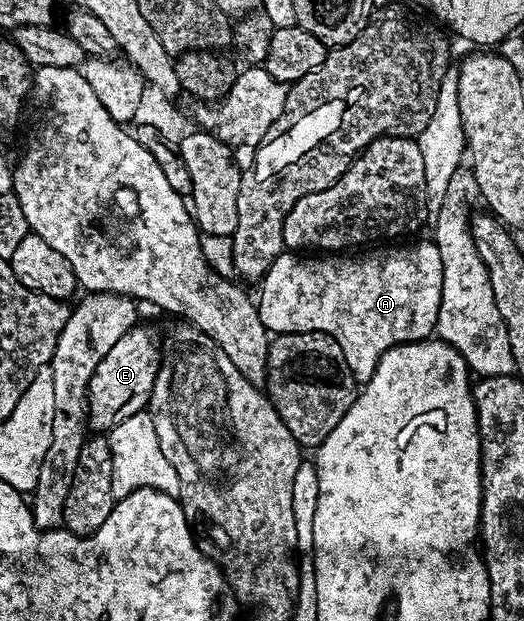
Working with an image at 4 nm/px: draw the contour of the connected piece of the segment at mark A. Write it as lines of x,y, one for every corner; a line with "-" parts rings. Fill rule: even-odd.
426,241
414,247
397,247
378,255
361,253
329,253
324,257
302,257
297,253
282,253
260,280
261,299
257,312
266,332
291,335
323,329
325,334
343,338
346,352
351,353
353,378
364,385
375,373
383,353
400,343
417,343
436,332
439,301
443,293
443,261
436,243

